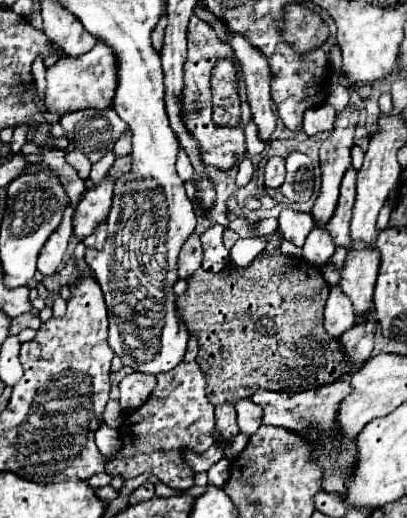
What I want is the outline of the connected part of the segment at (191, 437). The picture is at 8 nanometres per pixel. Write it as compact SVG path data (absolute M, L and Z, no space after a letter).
M192 360L192 362L182 362L180 366L176 366L176 370L158 374L156 378L158 378L158 386L150 394L150 398L134 414L124 416L124 422L120 426L124 444L120 448L120 454L116 454L114 458L106 458L106 472L110 472L112 476L120 474L124 480L136 478L136 476L148 472L148 474L158 476L158 480L168 484L170 488L186 490L194 484L194 472L184 464L180 450L182 448L192 448L196 452L204 452L214 444L214 438L212 438L212 432L214 432L214 406L206 398L206 376L202 374L202 370Z

